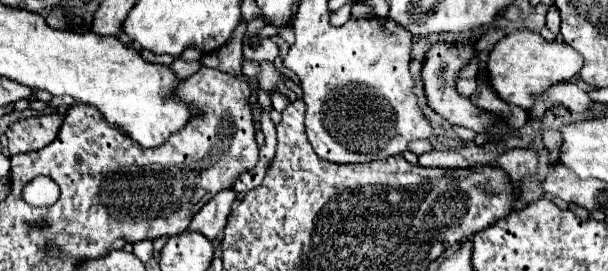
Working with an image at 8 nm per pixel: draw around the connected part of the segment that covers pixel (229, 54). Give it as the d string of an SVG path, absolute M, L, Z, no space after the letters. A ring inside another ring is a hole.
M247 20L239 22L239 28L235 28L235 36L231 36L231 40L227 40L227 44L219 52L203 56L201 64L223 70L223 72L227 72L231 76L241 76L245 30L247 30Z

